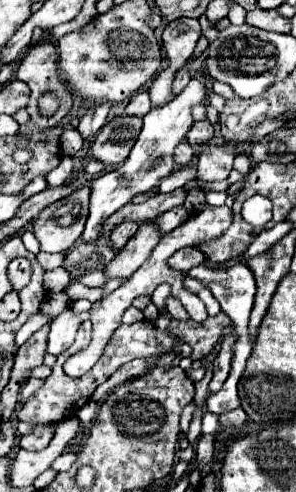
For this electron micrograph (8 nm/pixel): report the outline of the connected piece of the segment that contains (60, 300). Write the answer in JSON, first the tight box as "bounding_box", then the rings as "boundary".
{"bounding_box":[41,293,69,319],"boundary":[[[57,293],[57,295],[49,295],[43,305],[41,305],[41,313],[49,315],[51,319],[57,317],[57,313],[61,313],[63,309],[69,307],[69,297],[67,293]]]}

